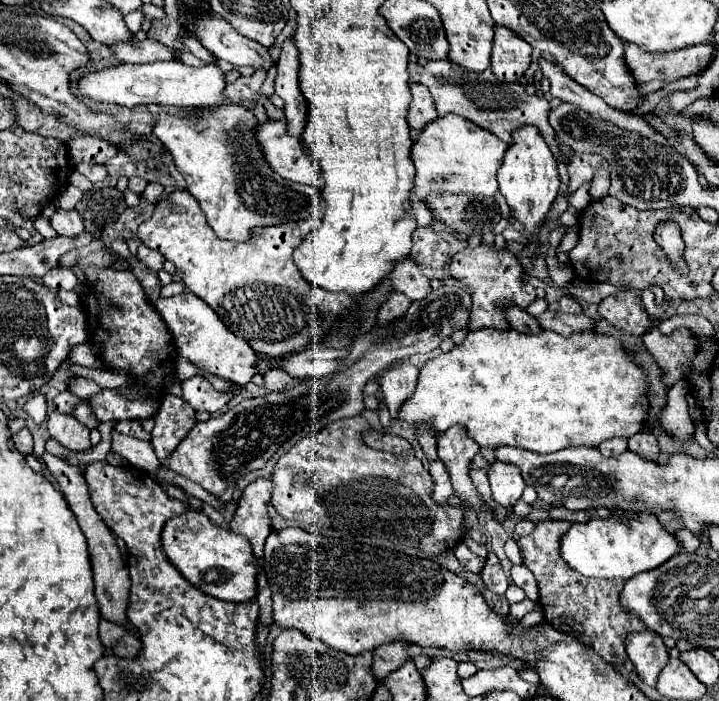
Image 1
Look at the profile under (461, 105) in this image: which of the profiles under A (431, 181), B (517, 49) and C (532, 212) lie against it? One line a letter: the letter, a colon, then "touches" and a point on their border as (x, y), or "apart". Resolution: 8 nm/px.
A: touches (476, 124)
B: touches (500, 78)
C: touches (540, 135)

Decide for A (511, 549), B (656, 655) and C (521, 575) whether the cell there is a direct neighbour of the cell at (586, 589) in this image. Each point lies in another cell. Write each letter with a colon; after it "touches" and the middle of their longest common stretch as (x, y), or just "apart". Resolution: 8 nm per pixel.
A: touches (519, 551)
B: touches (625, 639)
C: touches (535, 580)

